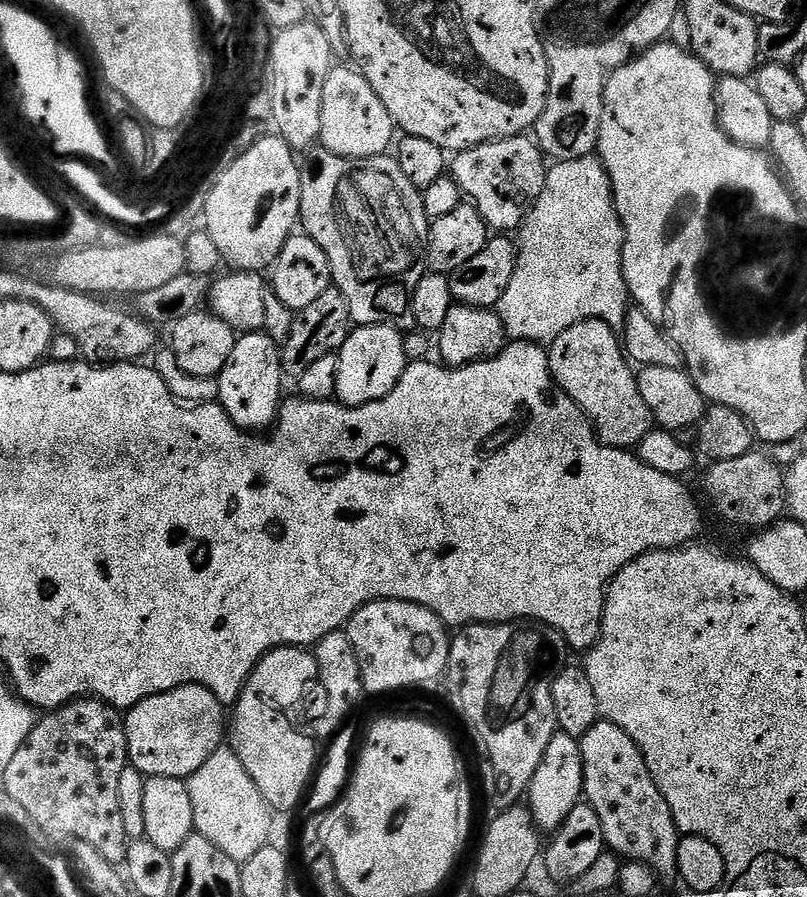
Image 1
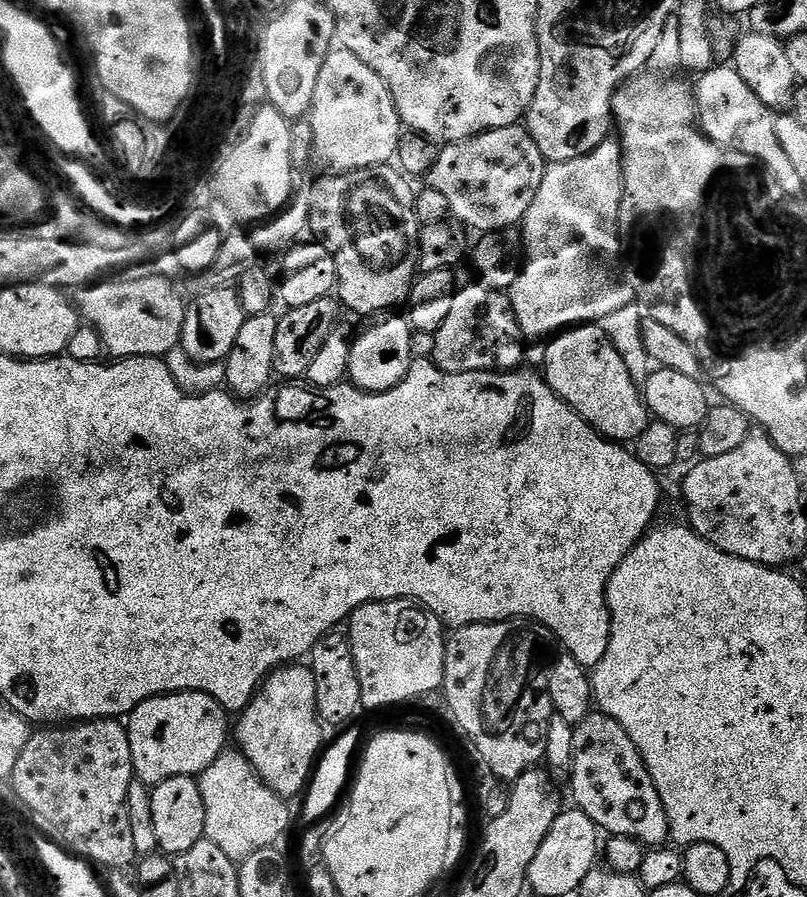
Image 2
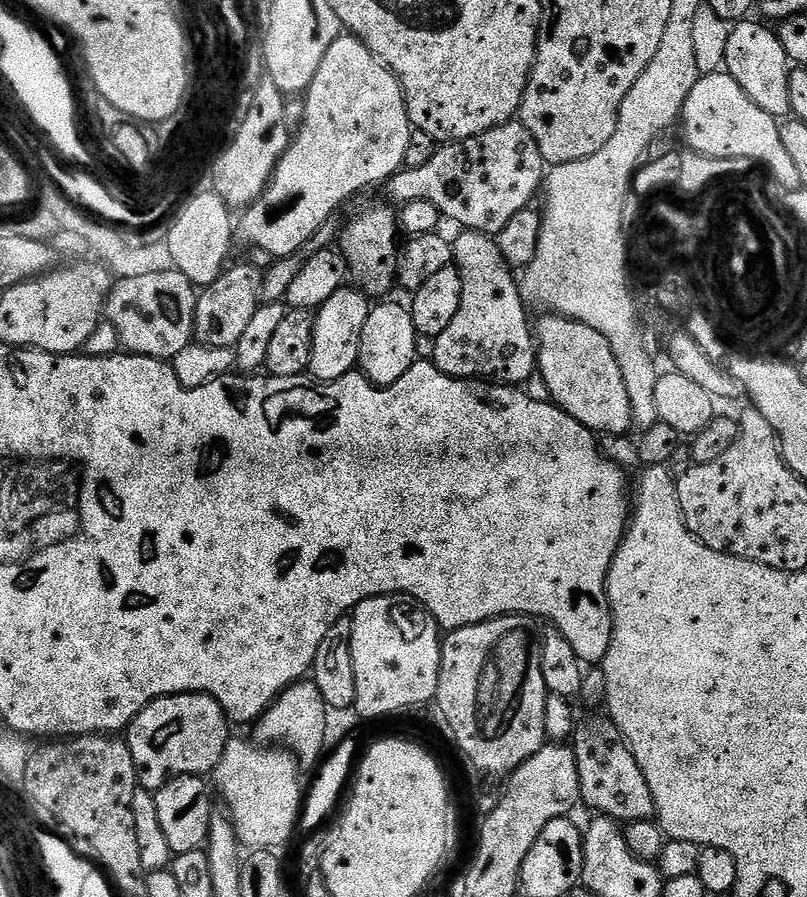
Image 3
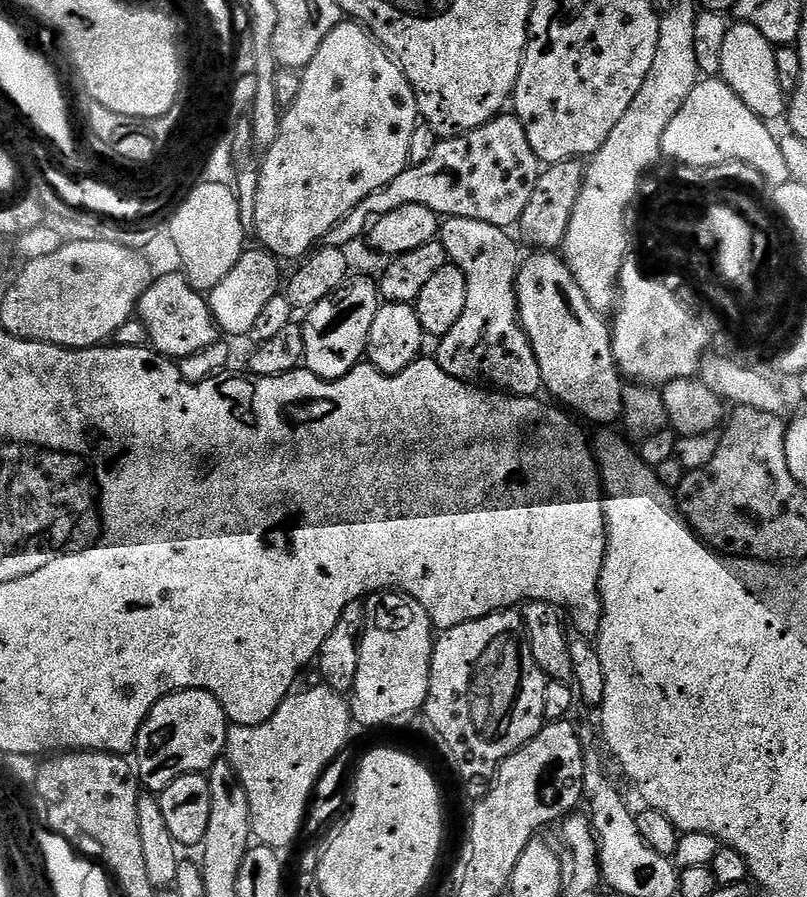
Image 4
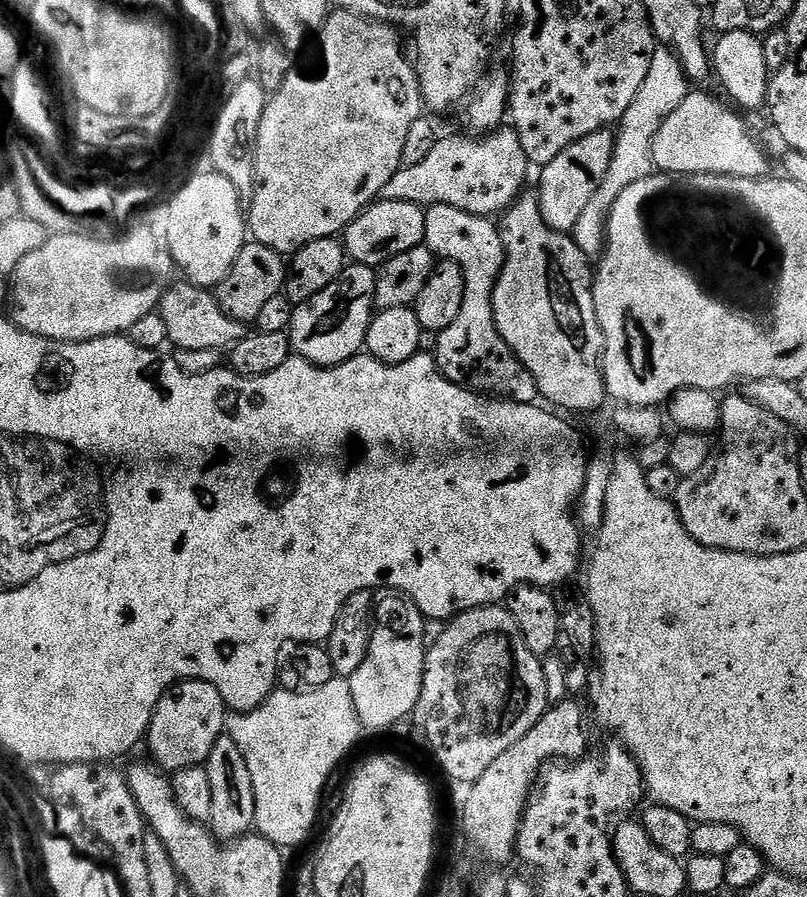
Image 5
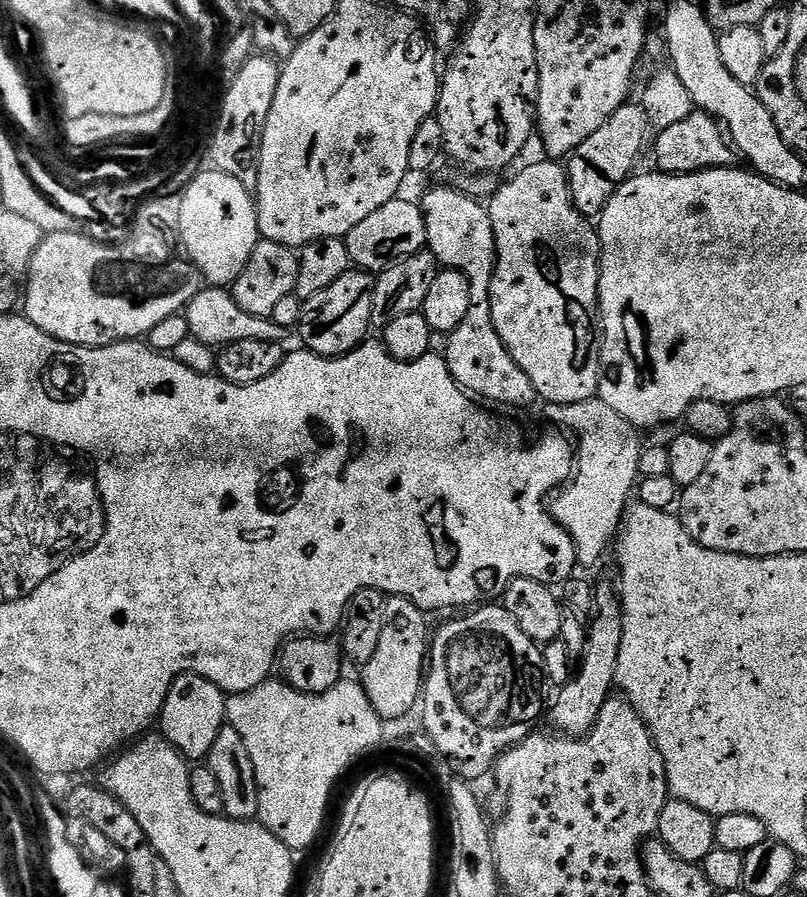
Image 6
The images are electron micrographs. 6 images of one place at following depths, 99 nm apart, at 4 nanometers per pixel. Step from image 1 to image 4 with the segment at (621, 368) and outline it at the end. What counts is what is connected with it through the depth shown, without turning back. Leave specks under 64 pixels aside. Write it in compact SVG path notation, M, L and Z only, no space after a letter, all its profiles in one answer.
M536 250L531 254L529 260L527 257L519 265L516 274L516 306L532 353L538 358L543 387L549 388L561 400L559 403L577 417L585 416L600 424L596 426L615 425L612 423L615 420L617 423L624 414L626 384L612 353L609 321L604 321L605 317L590 306L563 255L552 250Z

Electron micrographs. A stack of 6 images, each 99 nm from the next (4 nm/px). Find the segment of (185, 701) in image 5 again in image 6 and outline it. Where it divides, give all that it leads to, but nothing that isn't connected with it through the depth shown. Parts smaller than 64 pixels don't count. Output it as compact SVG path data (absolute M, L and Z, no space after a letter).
M185 672L173 682L166 694L164 709L158 717L158 728L164 739L169 740L181 756L192 762L203 761L210 746L214 746L214 738L218 738L225 726L226 693L219 686L195 672Z

